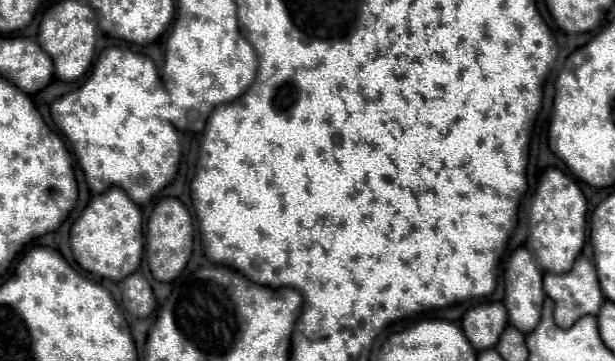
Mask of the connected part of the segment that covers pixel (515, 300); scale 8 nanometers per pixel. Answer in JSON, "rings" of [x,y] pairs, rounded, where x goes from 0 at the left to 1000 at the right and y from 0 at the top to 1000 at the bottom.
{"rings":[[[844,684],[841,695],[834,695],[834,706],[828,712],[828,729],[824,729],[824,745],[821,745],[821,828],[818,828],[818,845],[824,856],[828,895],[834,906],[841,906],[847,922],[860,922],[880,884],[880,845],[883,845],[883,828],[886,828],[880,773],[883,773],[883,756],[873,740],[873,729],[867,723],[863,701],[854,684]]]}

